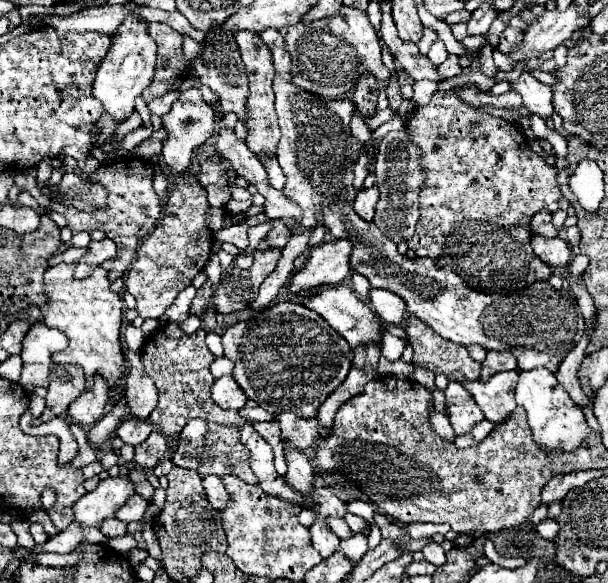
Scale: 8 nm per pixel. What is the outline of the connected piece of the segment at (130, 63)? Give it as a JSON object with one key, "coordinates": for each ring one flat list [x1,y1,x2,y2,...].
{"coordinates":[[128,16,120,26,118,34,112,38,112,46,96,72,92,96,104,104,104,112,108,112,116,122,128,120,134,112,134,100,152,82,154,64,156,64,156,44,150,40,146,24,138,22,136,16]]}

